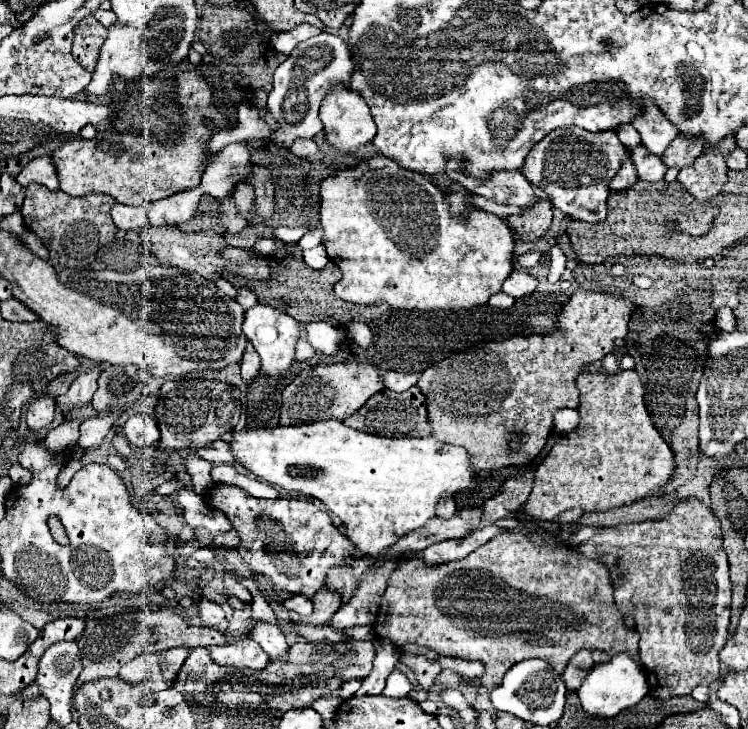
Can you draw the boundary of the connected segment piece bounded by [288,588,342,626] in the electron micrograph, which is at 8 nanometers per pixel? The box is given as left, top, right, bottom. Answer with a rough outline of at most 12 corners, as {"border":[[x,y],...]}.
{"border":[[326,590],[316,592],[314,612],[302,618],[288,612],[296,624],[322,626],[342,604],[340,596]]}

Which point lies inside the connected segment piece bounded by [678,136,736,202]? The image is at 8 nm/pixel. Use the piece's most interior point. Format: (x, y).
(704, 179)

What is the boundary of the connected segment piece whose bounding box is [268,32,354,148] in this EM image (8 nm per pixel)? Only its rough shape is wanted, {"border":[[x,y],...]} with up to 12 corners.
{"border":[[320,32],[276,68],[272,140],[314,138],[322,98],[346,86],[346,40]]}

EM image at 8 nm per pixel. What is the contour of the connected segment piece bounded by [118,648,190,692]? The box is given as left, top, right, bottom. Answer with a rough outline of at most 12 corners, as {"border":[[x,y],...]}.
{"border":[[188,648],[142,654],[118,676],[128,684],[170,688]]}

